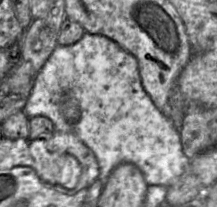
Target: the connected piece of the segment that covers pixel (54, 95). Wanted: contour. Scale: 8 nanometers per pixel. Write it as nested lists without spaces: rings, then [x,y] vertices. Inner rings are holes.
[[[85,32],[82,38],[72,45],[57,45],[36,75],[23,111],[28,117],[48,117],[53,122],[55,130],[72,132],[78,136],[93,151],[99,164],[98,178],[103,184],[111,171],[121,163],[136,165],[148,185],[167,188],[187,169],[188,158],[183,152],[180,133],[143,88],[137,59],[103,35]],[[66,97],[75,99],[80,107],[81,116],[77,122],[68,121],[61,111],[62,102]]]

